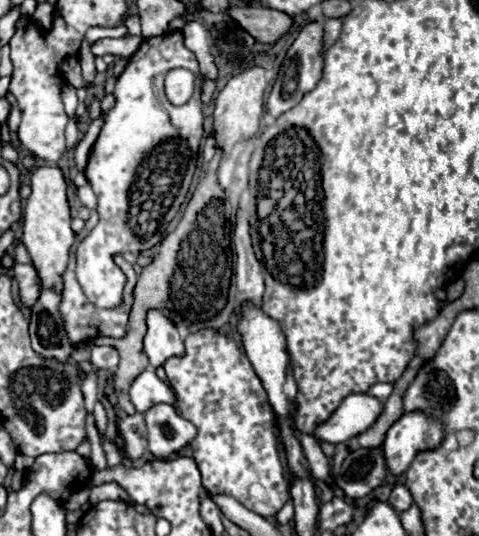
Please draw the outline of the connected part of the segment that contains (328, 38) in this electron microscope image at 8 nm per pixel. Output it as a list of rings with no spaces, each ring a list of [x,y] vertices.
[[[325,18],[323,20],[323,52],[335,44],[335,40],[339,38],[339,32],[341,32],[341,18]]]

